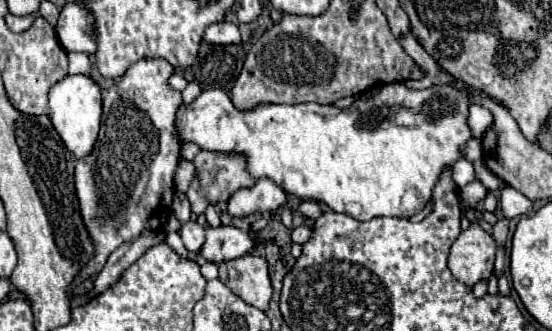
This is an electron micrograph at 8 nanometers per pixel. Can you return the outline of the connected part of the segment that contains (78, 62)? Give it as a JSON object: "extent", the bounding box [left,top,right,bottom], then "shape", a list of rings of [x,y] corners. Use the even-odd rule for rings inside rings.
{"extent":[68,52,90,76],"shape":[[[70,52],[68,62],[70,62],[70,74],[84,74],[84,76],[90,74],[90,58],[86,54]]]}

